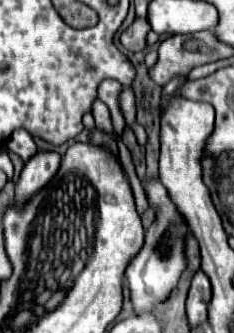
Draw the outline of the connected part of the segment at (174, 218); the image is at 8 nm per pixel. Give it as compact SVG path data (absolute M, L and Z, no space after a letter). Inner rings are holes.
M145 179L143 187L145 187L147 197L151 199L151 205L157 209L157 215L155 215L153 225L145 233L143 249L137 253L137 257L129 263L129 267L125 271L127 285L131 289L131 301L135 305L137 315L143 315L143 313L151 311L155 303L165 301L167 295L171 293L171 289L177 285L177 281L179 281L179 277L181 277L181 273L187 265L183 243L185 243L185 235L189 233L189 227L185 225L185 219L171 205L169 195L161 187L159 179L151 179L151 181Z

